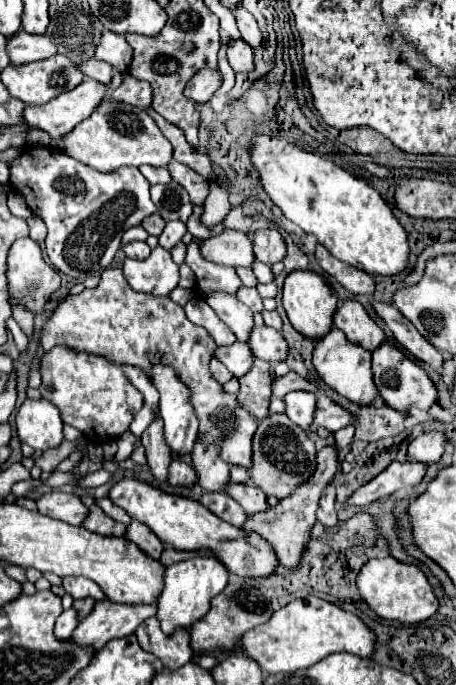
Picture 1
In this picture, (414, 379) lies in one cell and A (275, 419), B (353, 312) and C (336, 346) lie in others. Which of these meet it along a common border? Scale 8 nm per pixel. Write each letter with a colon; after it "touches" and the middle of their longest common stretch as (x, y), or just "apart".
A: apart
B: touches (378, 347)
C: touches (373, 376)

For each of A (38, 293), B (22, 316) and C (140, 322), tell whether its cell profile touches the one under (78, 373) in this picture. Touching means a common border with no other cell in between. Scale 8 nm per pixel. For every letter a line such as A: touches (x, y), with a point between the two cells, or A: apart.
A: apart
B: apart
C: touches (85, 353)

